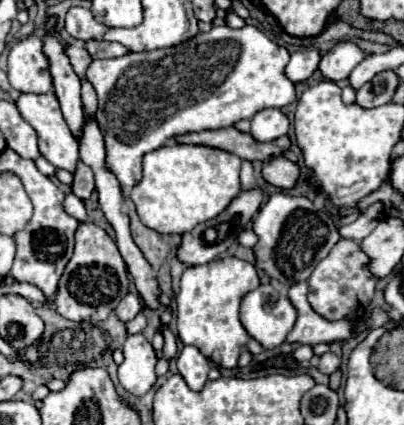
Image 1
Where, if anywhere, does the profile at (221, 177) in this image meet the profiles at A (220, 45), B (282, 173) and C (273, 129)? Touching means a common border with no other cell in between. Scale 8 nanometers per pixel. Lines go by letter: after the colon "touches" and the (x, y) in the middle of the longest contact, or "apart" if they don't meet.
A: touches (141, 163)
B: apart
C: apart

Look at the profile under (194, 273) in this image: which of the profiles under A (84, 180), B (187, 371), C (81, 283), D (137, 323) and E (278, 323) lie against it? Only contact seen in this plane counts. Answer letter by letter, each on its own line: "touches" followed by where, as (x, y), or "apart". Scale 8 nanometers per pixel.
A: apart
B: touches (201, 352)
C: apart
D: apart
E: touches (239, 311)

